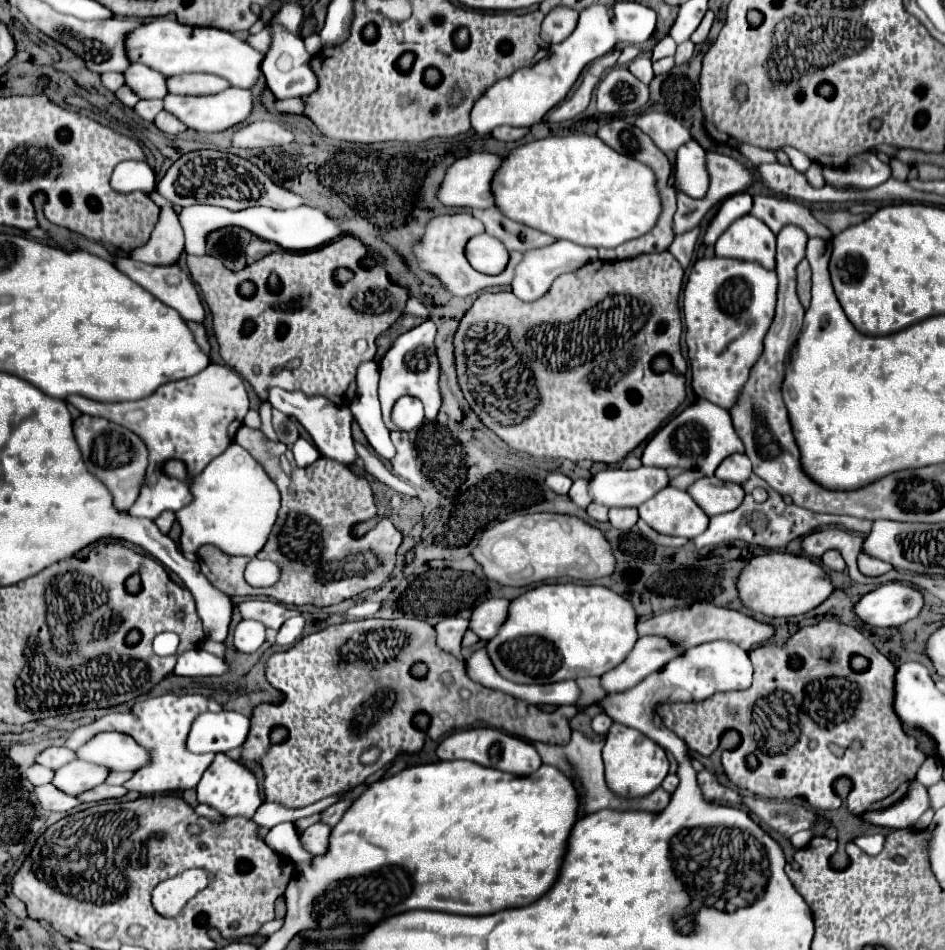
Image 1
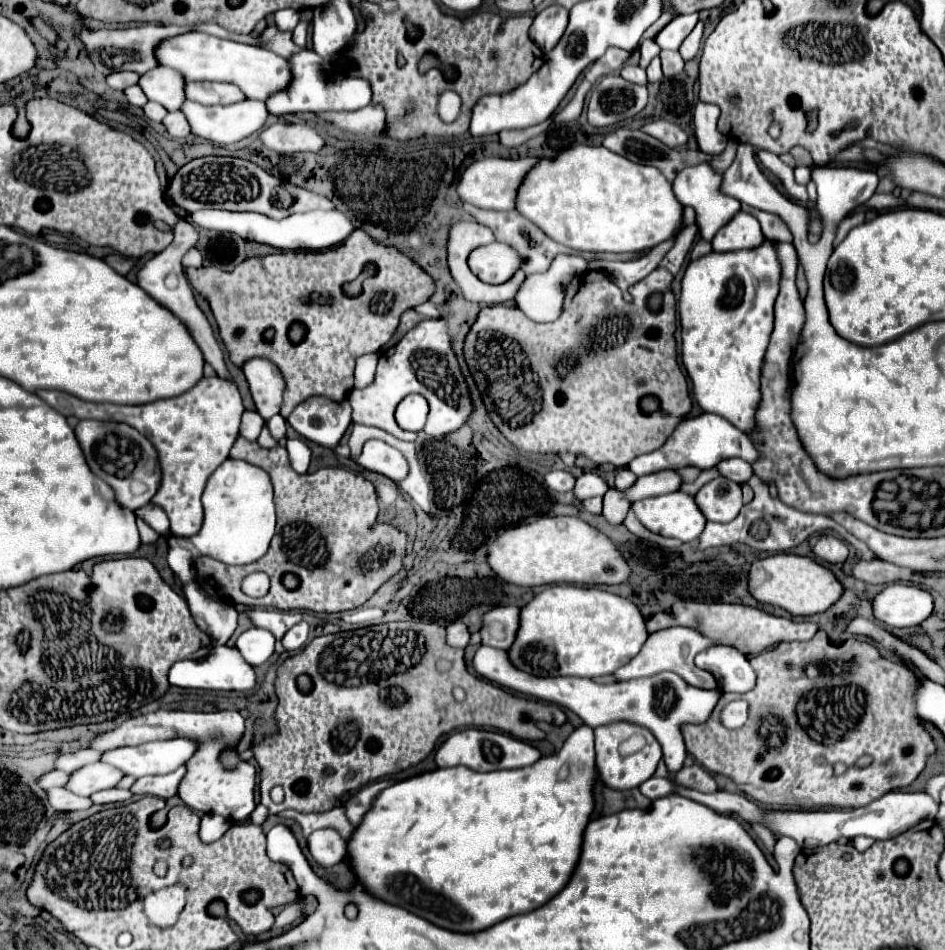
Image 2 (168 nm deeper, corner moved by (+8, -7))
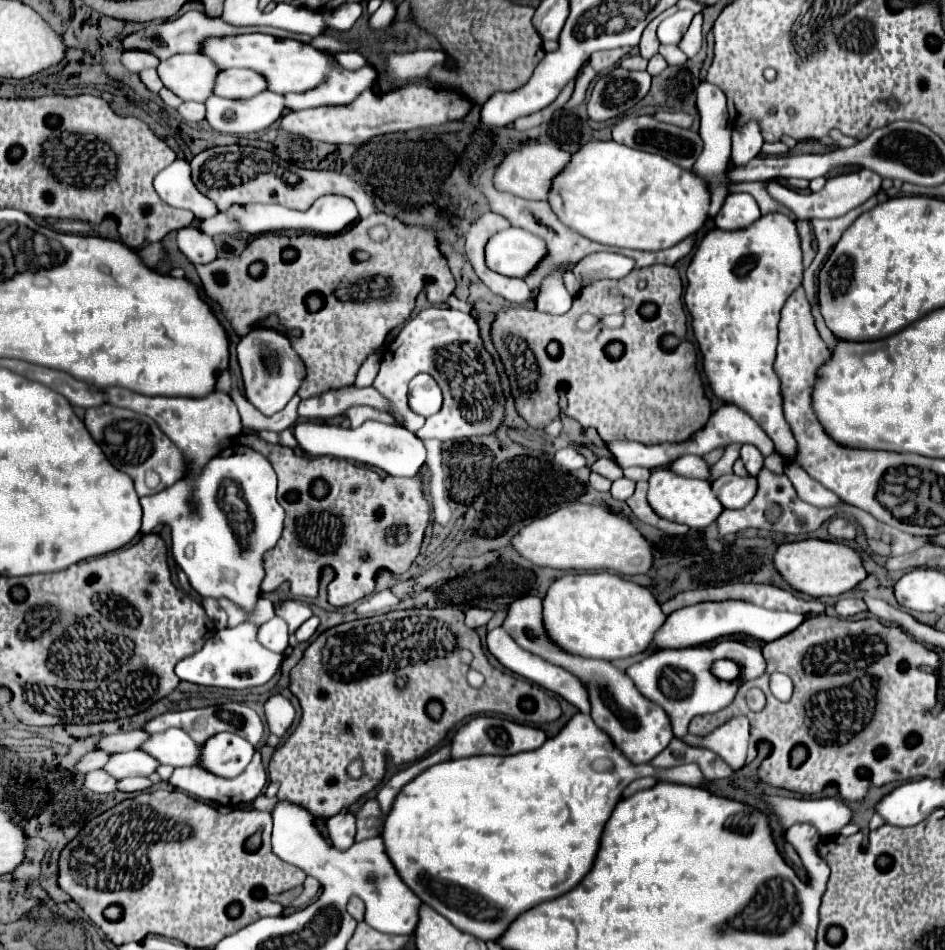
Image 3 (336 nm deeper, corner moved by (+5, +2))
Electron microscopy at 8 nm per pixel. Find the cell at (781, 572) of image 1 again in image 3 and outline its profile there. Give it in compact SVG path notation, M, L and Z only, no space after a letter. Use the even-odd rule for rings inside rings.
M814 538L780 544L774 554L774 570L782 576L782 580L788 582L792 590L808 594L810 598L840 596L852 590L858 582L862 582L868 576L862 568L858 552L844 546L842 542L814 540Z

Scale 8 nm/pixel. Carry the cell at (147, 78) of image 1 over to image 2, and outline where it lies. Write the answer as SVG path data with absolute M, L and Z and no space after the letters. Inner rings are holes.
M157 67L141 75L139 85L149 101L159 101L167 111L179 111L185 97L185 77L167 67Z

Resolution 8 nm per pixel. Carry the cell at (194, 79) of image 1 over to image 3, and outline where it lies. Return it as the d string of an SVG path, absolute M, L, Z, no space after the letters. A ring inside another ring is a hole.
M242 68L222 70L214 82L214 94L222 98L248 98L262 90L266 90L266 80L262 80L258 72Z

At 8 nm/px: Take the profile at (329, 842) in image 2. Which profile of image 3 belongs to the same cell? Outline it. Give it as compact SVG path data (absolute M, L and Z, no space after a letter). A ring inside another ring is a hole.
M340 812L326 820L328 840L338 850L348 850L354 844L356 834L356 820L350 812Z

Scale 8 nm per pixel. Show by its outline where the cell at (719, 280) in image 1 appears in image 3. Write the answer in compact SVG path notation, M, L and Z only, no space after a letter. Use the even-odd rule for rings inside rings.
M774 212L770 216L762 216L750 228L744 230L722 232L714 228L698 244L694 258L688 266L686 278L688 288L684 294L684 304L692 316L692 330L702 352L702 366L710 390L722 402L734 404L746 414L750 414L772 438L776 452L790 462L796 454L796 440L782 414L780 380L772 364L776 358L780 310L792 288L798 288L802 284L802 252L796 234L796 224L788 216Z

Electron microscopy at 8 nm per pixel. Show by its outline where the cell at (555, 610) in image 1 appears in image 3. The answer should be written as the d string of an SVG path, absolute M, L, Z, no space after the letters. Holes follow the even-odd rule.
M610 572L568 574L558 578L544 596L544 630L560 650L598 660L618 660L640 654L666 616L650 590Z

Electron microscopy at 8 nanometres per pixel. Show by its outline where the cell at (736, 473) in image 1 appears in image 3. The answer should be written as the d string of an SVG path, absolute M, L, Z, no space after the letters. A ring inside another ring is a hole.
M750 444L742 446L742 450L740 450L740 458L742 458L742 462L744 462L746 470L748 470L752 476L756 476L756 474L760 472L764 458L760 456L758 448L754 448L754 446L750 446Z

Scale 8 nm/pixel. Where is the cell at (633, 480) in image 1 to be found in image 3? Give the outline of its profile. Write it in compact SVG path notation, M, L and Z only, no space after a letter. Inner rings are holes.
M682 456L668 466L674 474L686 478L708 478L708 464L700 456Z

